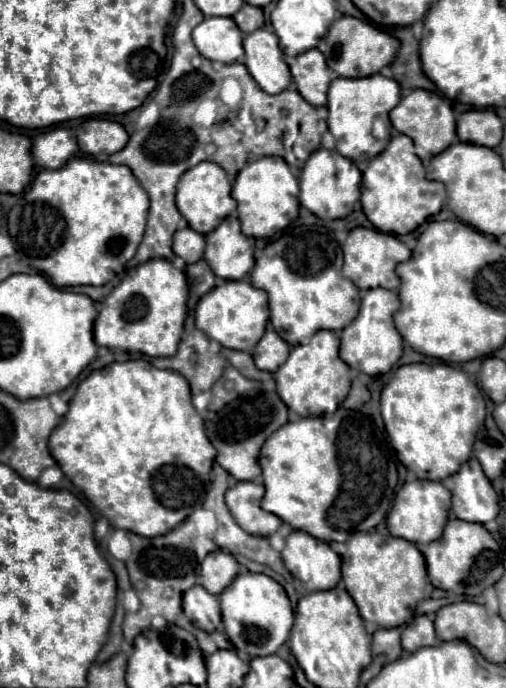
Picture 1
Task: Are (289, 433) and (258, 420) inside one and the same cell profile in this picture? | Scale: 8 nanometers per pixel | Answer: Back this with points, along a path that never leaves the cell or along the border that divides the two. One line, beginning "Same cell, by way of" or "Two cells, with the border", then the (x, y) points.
Two cells, with the border (260, 479), (262, 476), (262, 469), (259, 465), (261, 449), (265, 441), (274, 432), (277, 432), (277, 429), (288, 423), (290, 418)

